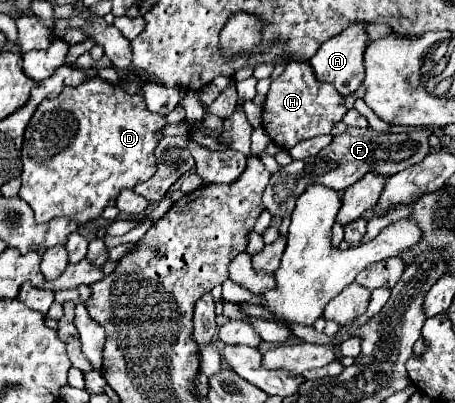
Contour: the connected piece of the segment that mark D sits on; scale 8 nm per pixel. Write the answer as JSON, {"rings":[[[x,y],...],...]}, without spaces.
{"rings":[[[99,76],[87,80],[79,88],[63,88],[53,100],[43,100],[31,116],[23,134],[23,172],[19,198],[35,212],[35,222],[43,224],[55,216],[75,220],[79,226],[99,218],[107,206],[113,206],[123,188],[135,188],[155,172],[155,148],[161,140],[161,130],[167,120],[153,114],[143,104],[141,94],[127,94],[121,86],[103,82]]]}

